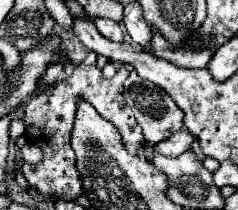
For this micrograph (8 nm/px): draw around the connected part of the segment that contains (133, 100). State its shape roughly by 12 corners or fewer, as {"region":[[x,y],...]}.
{"region":[[132,71],[124,99],[148,143],[182,127],[170,95]]}

